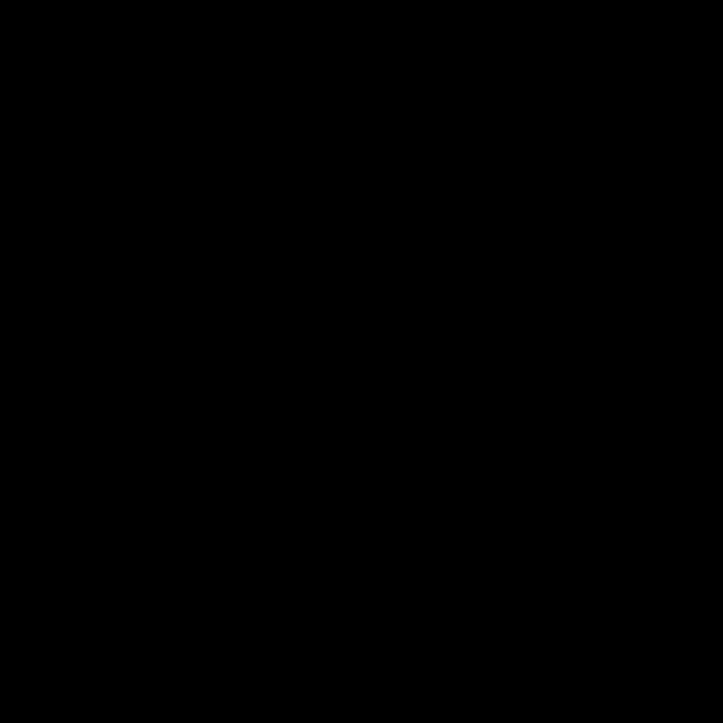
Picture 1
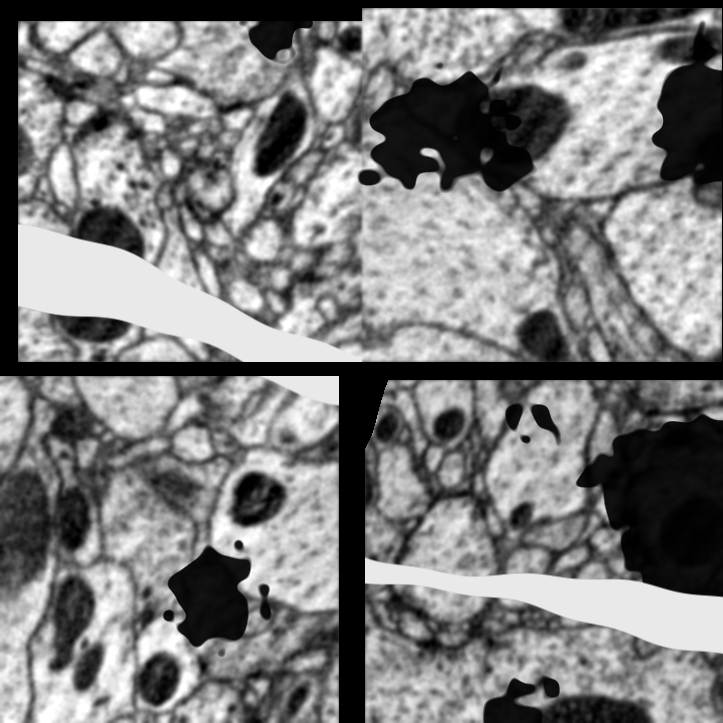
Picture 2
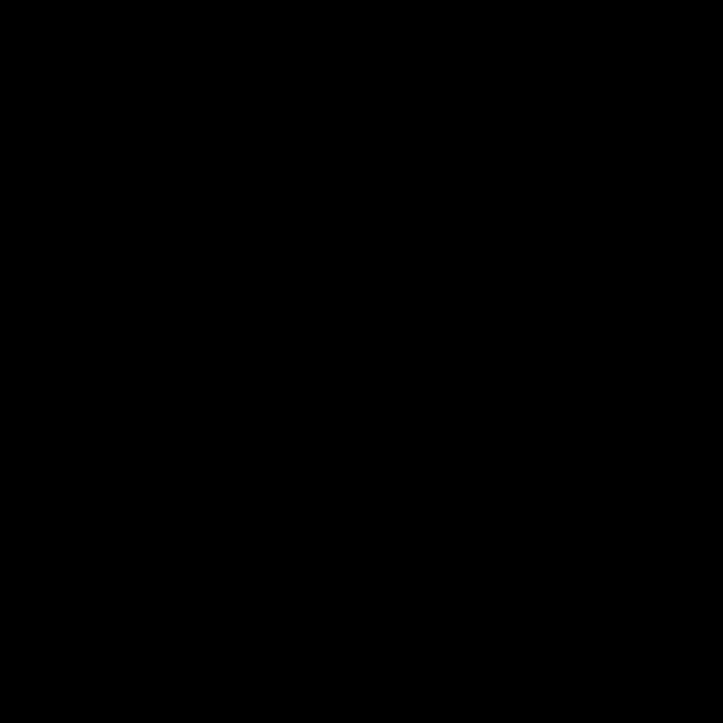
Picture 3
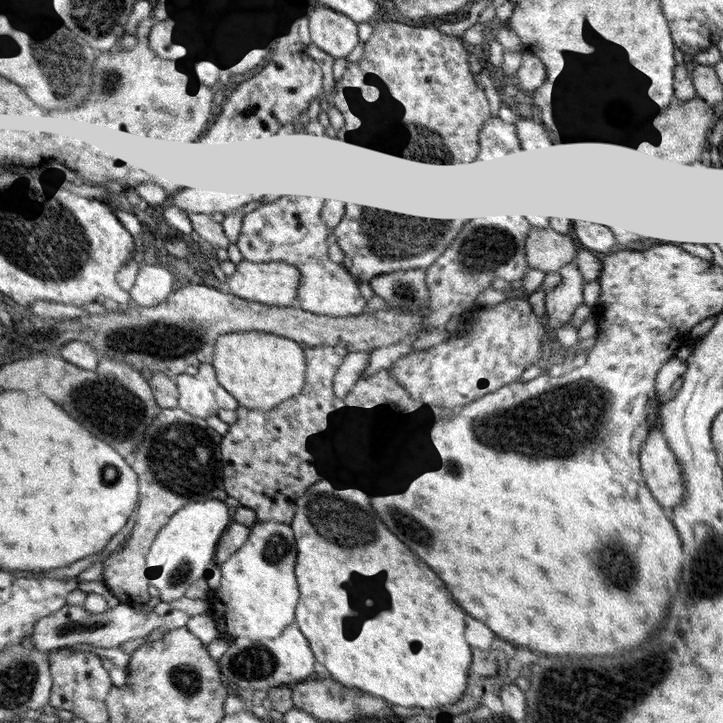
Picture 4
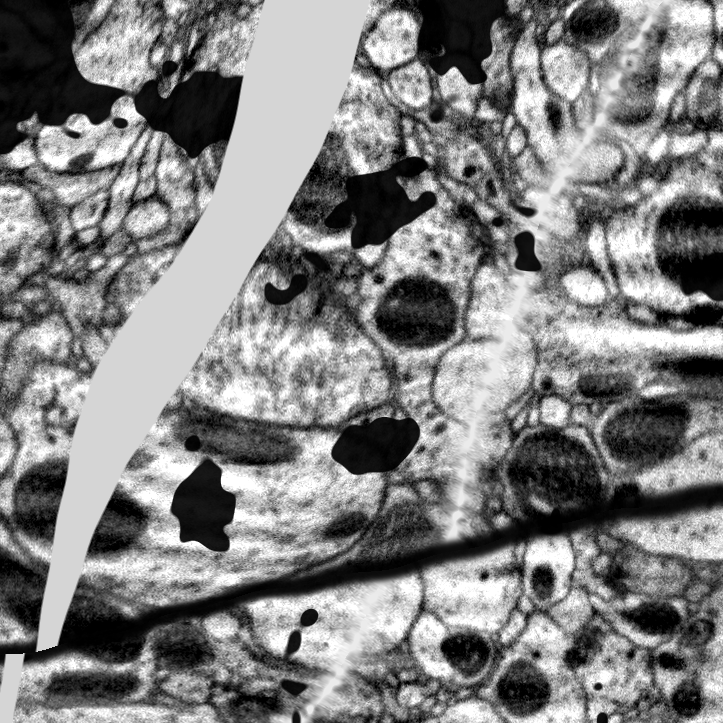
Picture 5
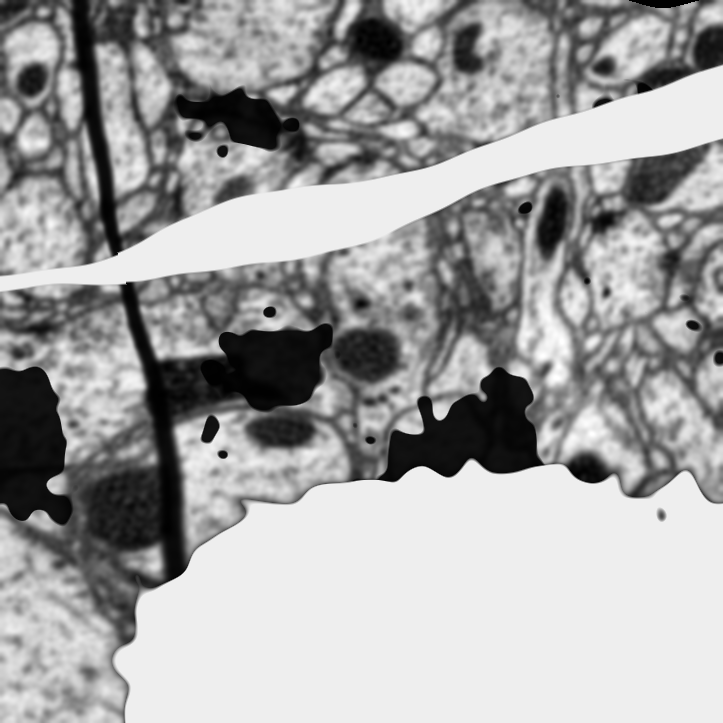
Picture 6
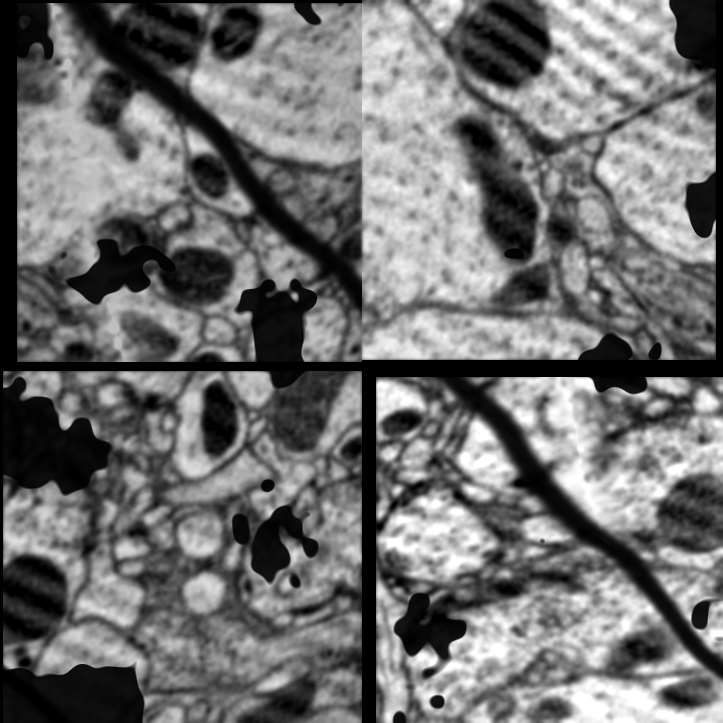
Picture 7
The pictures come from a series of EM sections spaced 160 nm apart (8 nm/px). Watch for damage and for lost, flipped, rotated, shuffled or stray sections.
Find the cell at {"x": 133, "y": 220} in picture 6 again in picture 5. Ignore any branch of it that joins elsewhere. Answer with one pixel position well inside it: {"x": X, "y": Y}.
{"x": 72, "y": 190}

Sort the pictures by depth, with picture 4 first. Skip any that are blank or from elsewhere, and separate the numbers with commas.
4, 5, 7, 2, 6

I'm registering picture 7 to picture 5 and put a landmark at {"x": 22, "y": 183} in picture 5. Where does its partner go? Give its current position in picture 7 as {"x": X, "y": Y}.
{"x": 444, "y": 497}

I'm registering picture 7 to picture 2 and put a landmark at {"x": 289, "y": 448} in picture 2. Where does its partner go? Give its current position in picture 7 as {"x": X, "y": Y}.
{"x": 266, "y": 700}

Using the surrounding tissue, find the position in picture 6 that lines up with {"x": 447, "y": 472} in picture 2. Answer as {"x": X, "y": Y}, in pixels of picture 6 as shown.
{"x": 27, "y": 132}

